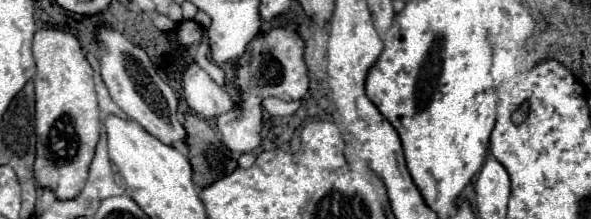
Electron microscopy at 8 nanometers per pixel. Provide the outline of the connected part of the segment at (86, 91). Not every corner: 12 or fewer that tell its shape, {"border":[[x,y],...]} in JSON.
{"border":[[71,32],[33,38],[35,180],[75,198],[99,138]]}

